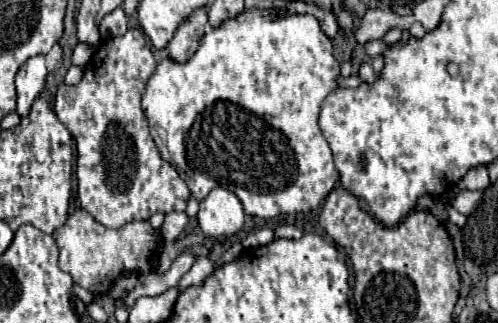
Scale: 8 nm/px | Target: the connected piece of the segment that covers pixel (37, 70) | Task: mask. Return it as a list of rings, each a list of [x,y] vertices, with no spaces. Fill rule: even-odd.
[[[44,55],[30,57],[16,73],[16,91],[18,91],[18,115],[28,115],[32,103],[38,99],[46,85],[46,63]]]

